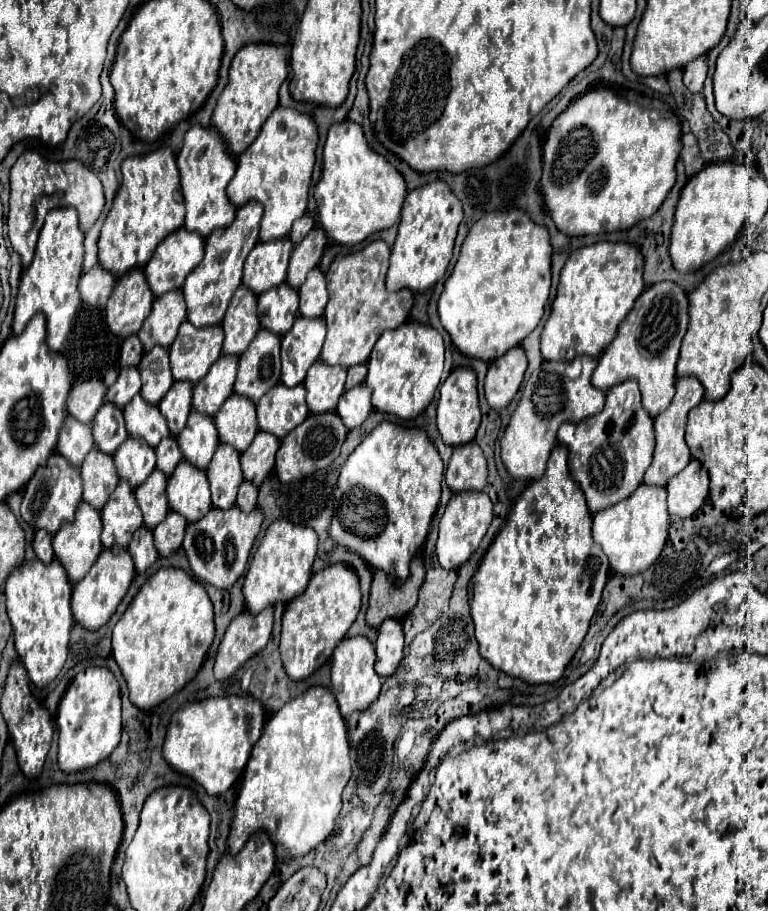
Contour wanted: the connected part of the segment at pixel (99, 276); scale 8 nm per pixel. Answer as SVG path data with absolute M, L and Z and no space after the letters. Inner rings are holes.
M95 265L89 273L83 273L79 279L79 293L83 303L91 307L99 307L99 309L105 307L109 293L113 291L113 285L115 285L113 273Z

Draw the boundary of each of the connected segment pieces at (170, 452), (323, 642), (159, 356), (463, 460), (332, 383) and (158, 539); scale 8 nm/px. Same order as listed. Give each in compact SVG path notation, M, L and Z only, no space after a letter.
M165 437L157 447L155 447L155 455L157 455L157 469L161 473L165 473L167 477L175 471L177 463L183 459L177 441L173 437Z
M329 565L317 571L303 595L295 597L283 613L283 631L279 641L279 653L287 675L295 681L307 679L315 669L327 663L337 643L347 635L361 607L359 581L353 569L347 565Z
M155 347L147 351L139 363L141 371L141 395L151 405L157 405L161 397L169 391L173 385L171 365L169 365L169 349L167 347Z
M475 441L457 445L445 471L445 483L453 493L483 491L487 481L487 461Z
M315 361L305 377L307 389L307 407L311 413L329 413L335 411L339 397L343 395L345 369L325 365Z
M169 511L167 517L155 527L153 535L155 535L155 545L157 545L157 551L159 555L167 557L171 553L175 553L181 543L183 543L183 535L185 535L185 529L187 529L187 521L185 517L181 517L179 513L175 511Z

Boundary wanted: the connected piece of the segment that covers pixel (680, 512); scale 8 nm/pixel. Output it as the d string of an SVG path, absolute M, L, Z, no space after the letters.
M697 459L677 473L667 483L667 507L671 517L691 517L705 501L709 493L709 475Z

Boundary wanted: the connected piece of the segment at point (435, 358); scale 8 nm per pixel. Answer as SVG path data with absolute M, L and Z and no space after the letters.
M407 321L401 327L393 331L383 331L373 347L373 353L367 361L367 377L365 387L371 389L371 403L377 411L397 415L401 419L415 419L419 413L425 411L425 407L431 403L437 385L441 381L443 373L443 339L437 329L431 325L419 323L419 321Z

